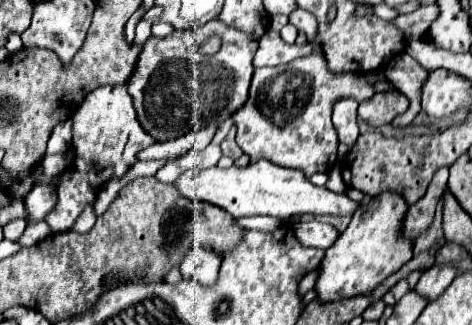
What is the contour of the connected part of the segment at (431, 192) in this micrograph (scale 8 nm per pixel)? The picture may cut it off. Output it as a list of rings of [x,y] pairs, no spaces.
[[[448,167],[438,169],[436,177],[432,177],[432,185],[428,187],[426,195],[418,203],[410,205],[410,211],[404,219],[404,235],[406,237],[418,237],[420,233],[424,233],[428,229],[428,225],[432,223],[438,199],[446,187],[446,181],[448,181]]]

